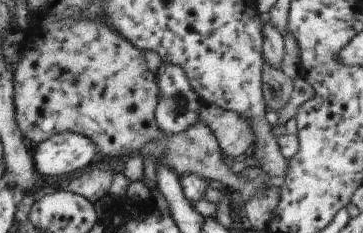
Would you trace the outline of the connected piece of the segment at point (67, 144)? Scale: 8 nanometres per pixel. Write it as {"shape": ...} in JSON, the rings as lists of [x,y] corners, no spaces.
{"shape":[[[66,131],[49,136],[39,142],[31,156],[33,168],[39,177],[70,174],[75,168],[82,168],[96,153],[89,138]]]}

